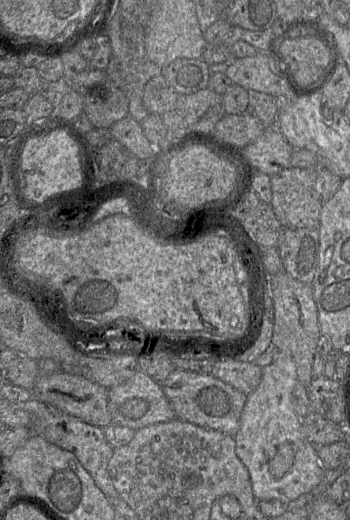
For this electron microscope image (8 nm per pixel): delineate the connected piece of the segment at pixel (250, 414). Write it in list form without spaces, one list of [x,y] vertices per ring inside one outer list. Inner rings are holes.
[[[271,346],[268,356],[263,361],[261,381],[258,387],[247,395],[240,426],[234,436],[236,455],[248,469],[252,491],[258,501],[277,499],[289,503],[302,494],[312,492],[318,487],[324,476],[325,469],[320,463],[317,447],[303,435],[302,419],[297,416],[291,403],[291,394],[297,382],[296,365],[292,358]],[[282,443],[289,443],[294,451],[294,462],[289,470],[283,470],[282,457],[277,454],[278,446]]]

